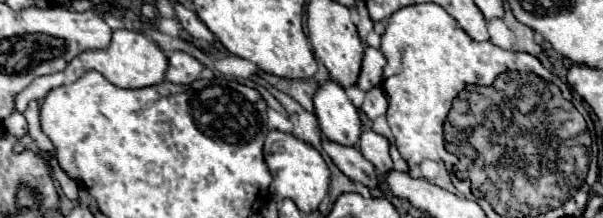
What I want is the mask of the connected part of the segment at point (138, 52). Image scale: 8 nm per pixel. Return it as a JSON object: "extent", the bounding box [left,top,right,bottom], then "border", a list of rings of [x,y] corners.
{"extent":[16,30,168,112],"border":[[[114,30],[108,48],[82,52],[80,56],[76,56],[76,58],[66,66],[64,72],[36,78],[26,90],[22,90],[22,92],[16,96],[16,110],[24,112],[24,110],[26,110],[26,104],[28,104],[30,100],[40,100],[40,98],[44,98],[46,92],[50,92],[50,90],[56,88],[56,86],[72,84],[74,80],[78,80],[78,78],[80,78],[84,72],[88,72],[88,70],[100,72],[108,82],[112,82],[112,84],[118,86],[118,88],[146,88],[146,86],[160,84],[160,82],[164,80],[166,68],[168,68],[168,58],[166,58],[164,52],[162,52],[152,40],[148,40],[144,34],[134,32],[134,30]]]}

